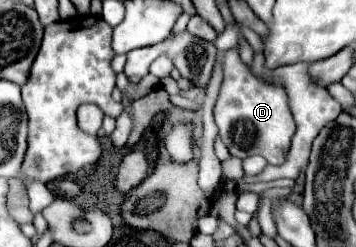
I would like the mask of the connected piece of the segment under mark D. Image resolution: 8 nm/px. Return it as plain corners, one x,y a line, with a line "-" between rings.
237,49
223,53
223,83
219,89
217,103
213,107
215,125
219,137
233,157
245,159
251,155
261,155
271,165
281,165
285,161
285,151
289,149
291,137
295,133
295,121
287,105
287,93
281,85
263,83
255,77
249,67
239,59

